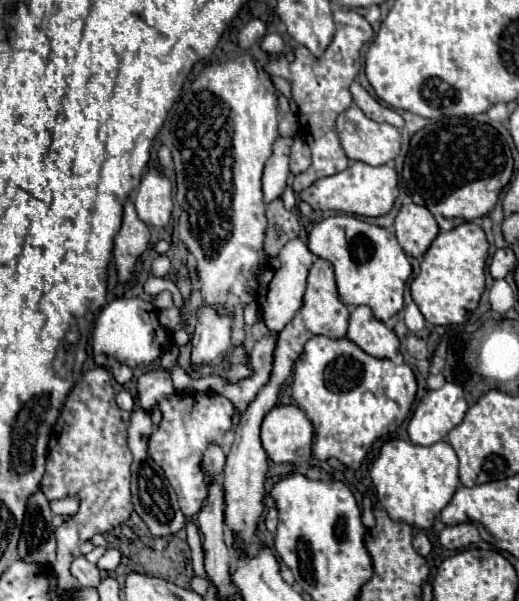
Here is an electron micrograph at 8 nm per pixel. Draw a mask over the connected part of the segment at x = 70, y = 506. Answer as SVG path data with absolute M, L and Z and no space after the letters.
M67 496L67 498L59 498L59 500L51 500L51 510L53 514L61 514L61 516L75 516L79 510L79 498L77 496Z

